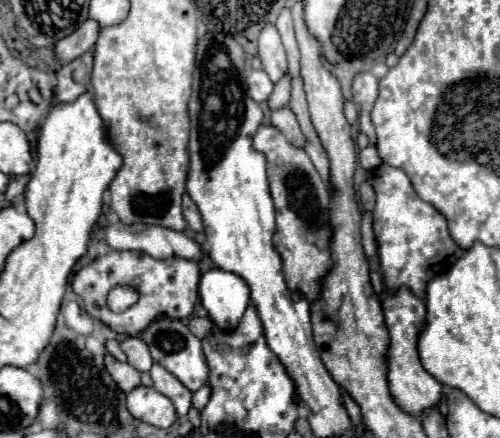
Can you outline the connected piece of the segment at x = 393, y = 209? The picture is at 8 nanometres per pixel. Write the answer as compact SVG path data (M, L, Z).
M382 164L376 170L368 172L366 180L376 192L372 228L378 240L378 256L380 256L384 286L392 292L398 292L400 288L408 288L416 298L424 300L428 282L436 274L440 274L440 270L446 268L448 262L452 266L452 262L458 256L462 256L464 250L460 250L460 246L452 240L444 214L416 194L404 170Z

